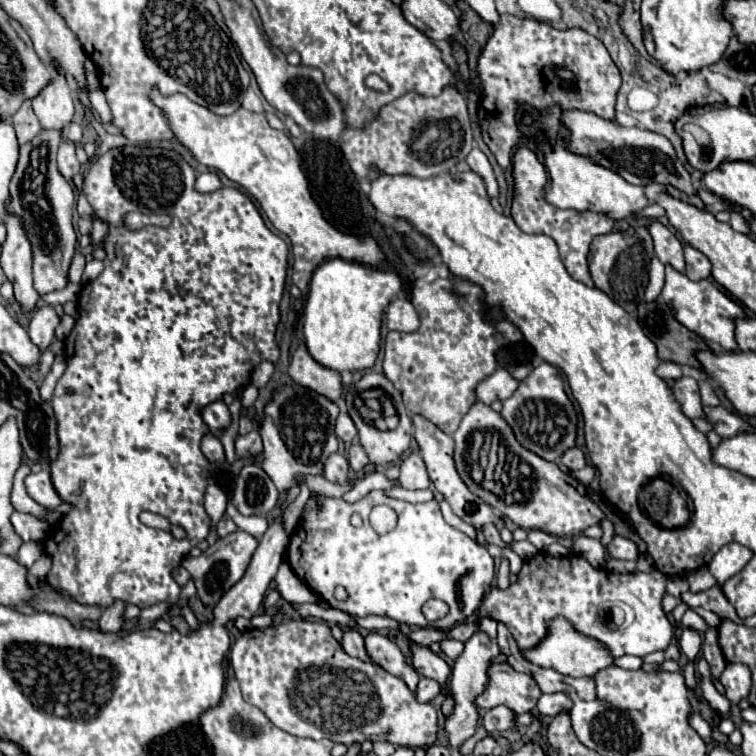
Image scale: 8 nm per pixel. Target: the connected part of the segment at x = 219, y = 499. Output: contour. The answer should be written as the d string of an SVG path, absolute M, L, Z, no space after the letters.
M209 484L205 490L205 510L211 516L210 537L216 537L216 526L219 518L225 514L225 506L227 506L227 496L223 488L219 488L217 484Z

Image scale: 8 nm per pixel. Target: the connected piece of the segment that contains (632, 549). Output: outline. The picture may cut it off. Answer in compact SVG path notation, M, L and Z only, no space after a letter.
M613 536L613 540L607 546L607 554L611 558L621 558L621 560L637 560L637 546L621 536Z

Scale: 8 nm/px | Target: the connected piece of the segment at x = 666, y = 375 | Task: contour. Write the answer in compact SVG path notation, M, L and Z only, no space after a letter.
M659 362L657 372L659 372L659 376L661 376L663 380L677 380L677 378L683 376L681 368L679 368L677 364L671 364L671 362Z

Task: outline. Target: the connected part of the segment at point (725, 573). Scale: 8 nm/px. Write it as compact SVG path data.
M731 542L713 556L713 560L709 562L709 570L715 576L715 580L723 584L727 578L735 576L751 560L751 556L753 552L747 546Z

